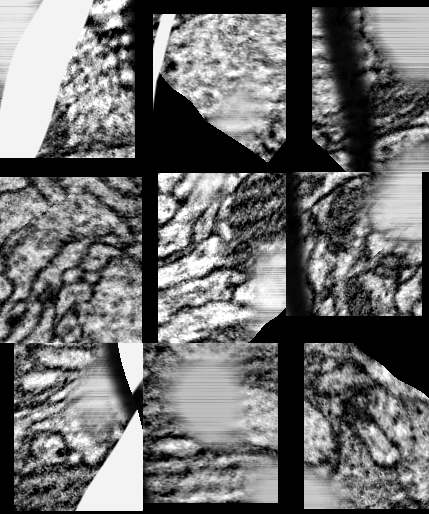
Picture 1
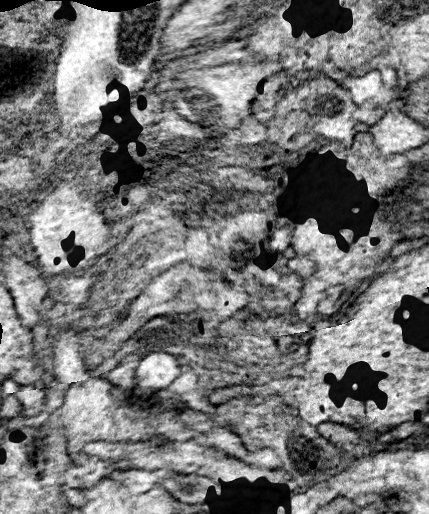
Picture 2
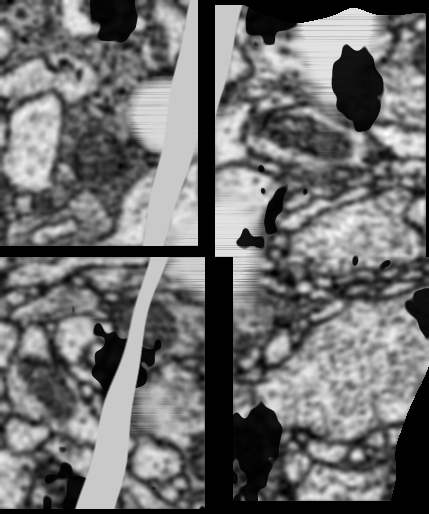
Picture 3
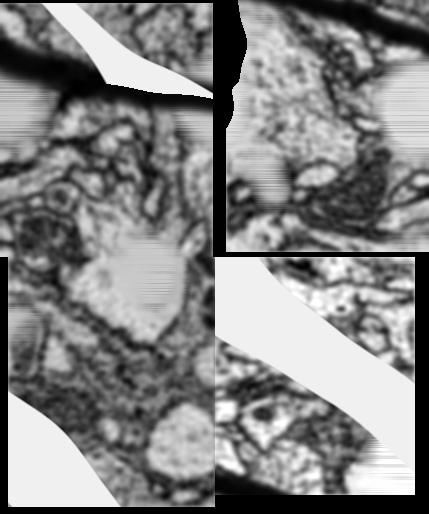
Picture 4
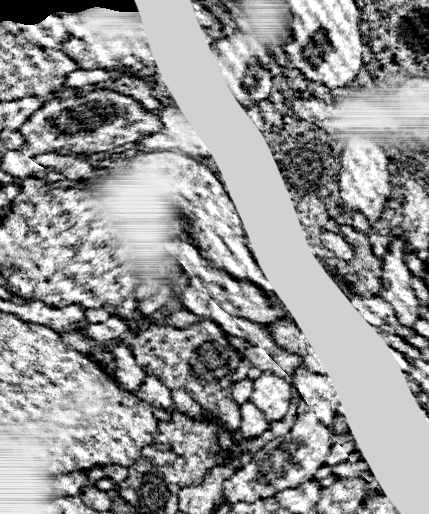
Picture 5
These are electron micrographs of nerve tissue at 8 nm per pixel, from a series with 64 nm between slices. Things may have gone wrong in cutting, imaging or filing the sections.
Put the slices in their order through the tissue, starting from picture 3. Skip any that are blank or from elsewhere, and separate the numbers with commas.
3, 5, 2, 4, 1

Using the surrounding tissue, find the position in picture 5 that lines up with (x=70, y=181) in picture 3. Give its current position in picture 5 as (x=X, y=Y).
(x=326, y=189)

